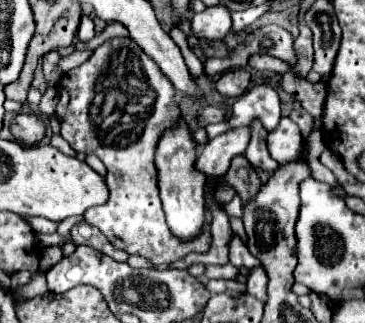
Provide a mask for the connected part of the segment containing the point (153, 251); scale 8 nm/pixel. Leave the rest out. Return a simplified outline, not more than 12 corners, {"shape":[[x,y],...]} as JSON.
{"shape":[[132,38],[60,78],[56,118],[108,168],[88,208],[116,248],[156,266],[210,248],[166,226],[154,152],[176,88]]}

